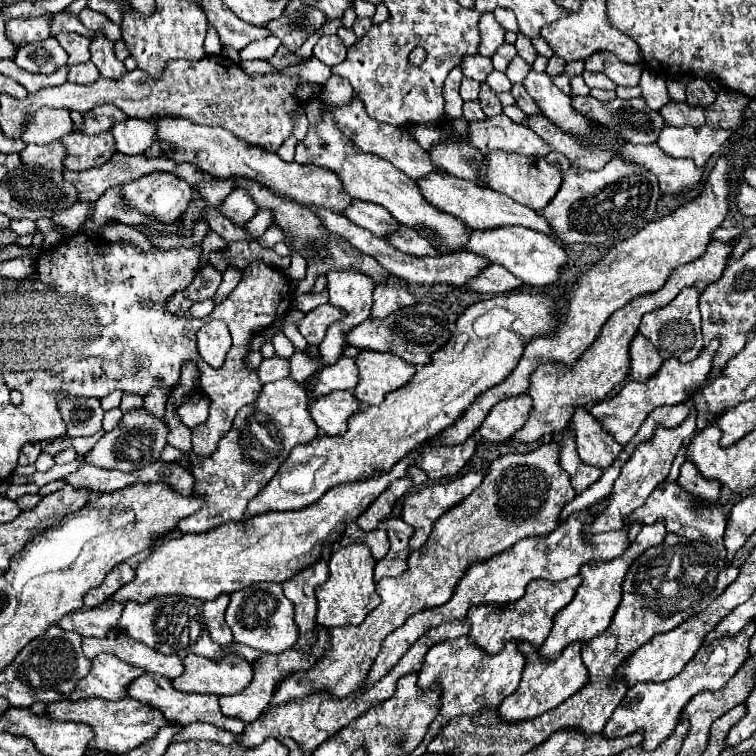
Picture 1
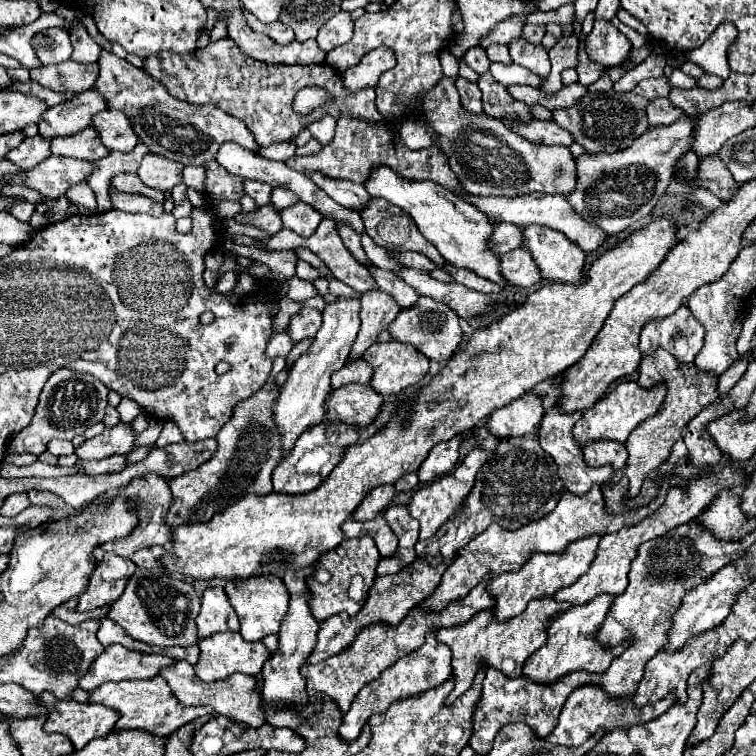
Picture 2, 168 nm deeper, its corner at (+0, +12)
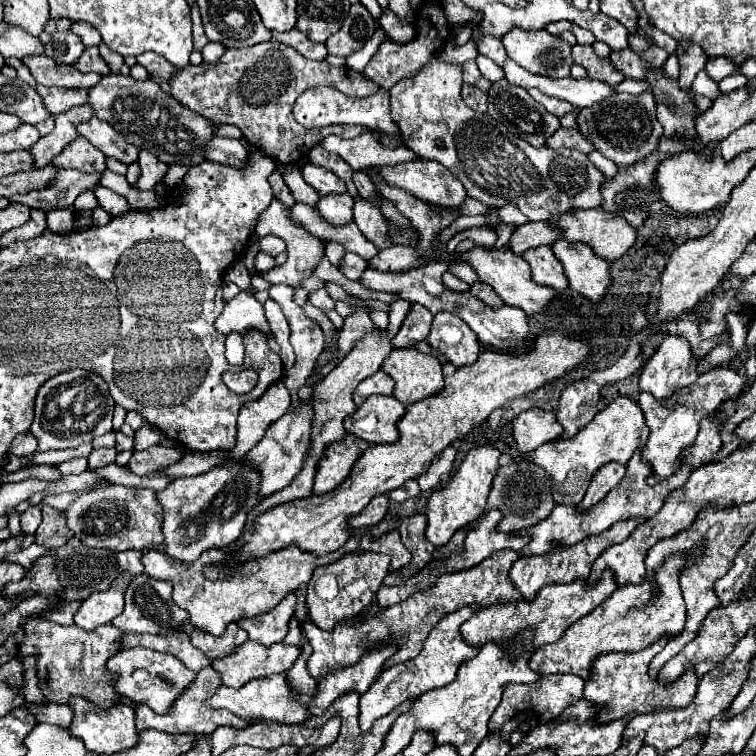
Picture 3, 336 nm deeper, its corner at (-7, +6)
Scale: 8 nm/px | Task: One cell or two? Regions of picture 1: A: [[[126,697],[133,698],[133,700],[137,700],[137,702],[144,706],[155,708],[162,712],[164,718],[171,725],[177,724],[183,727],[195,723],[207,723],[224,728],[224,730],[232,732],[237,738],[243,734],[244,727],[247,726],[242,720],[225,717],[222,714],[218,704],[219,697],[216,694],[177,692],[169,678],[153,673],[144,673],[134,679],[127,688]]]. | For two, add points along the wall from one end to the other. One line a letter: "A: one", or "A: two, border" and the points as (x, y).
A: one

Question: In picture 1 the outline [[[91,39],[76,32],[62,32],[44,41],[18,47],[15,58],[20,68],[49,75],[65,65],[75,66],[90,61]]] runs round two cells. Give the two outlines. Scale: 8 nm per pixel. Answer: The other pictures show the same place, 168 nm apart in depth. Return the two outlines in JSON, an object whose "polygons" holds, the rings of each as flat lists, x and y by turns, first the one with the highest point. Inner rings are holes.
{"polygons":[[[62,32,57,34,56,40,68,54,67,65,75,66,90,61,91,39,76,32]],[[49,37,44,41,18,47,13,60,28,72,49,75,65,67,68,57,56,37]]]}

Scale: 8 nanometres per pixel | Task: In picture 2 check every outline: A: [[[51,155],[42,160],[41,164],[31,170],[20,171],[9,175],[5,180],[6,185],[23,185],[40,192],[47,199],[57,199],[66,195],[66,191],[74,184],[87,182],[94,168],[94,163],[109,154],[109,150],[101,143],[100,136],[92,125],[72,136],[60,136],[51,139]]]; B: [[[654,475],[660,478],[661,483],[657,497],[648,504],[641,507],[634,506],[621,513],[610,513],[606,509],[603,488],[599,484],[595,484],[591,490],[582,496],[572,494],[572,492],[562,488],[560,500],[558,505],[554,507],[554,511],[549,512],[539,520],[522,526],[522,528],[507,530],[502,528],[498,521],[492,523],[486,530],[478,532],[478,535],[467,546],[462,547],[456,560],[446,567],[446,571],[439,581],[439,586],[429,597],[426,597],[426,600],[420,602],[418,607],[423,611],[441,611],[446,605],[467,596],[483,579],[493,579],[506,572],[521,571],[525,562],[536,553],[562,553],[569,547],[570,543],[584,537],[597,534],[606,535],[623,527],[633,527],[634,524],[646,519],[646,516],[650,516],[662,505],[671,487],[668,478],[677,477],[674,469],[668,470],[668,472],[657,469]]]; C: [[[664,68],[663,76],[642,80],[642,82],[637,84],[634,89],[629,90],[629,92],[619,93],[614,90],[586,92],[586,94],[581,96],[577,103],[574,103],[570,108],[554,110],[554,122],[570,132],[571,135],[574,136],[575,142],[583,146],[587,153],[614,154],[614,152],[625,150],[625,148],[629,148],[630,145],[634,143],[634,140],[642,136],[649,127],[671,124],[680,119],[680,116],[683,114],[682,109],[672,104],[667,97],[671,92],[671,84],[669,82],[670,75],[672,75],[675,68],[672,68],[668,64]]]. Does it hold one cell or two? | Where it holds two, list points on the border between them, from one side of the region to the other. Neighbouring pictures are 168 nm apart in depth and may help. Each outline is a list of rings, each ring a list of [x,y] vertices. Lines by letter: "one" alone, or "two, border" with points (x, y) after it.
A: two, border (51, 155), (74, 157), (92, 162)
B: one
C: two, border (666, 97), (656, 97), (646, 105), (646, 122), (649, 126)

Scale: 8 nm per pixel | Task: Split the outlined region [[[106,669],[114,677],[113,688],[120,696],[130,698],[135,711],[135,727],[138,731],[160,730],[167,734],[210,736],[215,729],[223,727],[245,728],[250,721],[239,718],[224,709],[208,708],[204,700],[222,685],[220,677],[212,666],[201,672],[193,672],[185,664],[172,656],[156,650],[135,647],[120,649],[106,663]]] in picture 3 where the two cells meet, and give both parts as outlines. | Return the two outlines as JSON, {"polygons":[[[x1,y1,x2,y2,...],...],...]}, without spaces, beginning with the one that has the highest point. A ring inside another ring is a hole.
{"polygons":[[[143,647,120,649,107,660,106,669,114,677,113,688,117,694,135,703,144,703,161,714,169,710,181,691,197,677,197,673,186,668,176,656]],[[207,666,201,672,197,673,197,677,190,682,189,686,185,687,185,690,181,691,173,705,169,707,169,710,163,714,157,713,151,710,149,706,141,702,133,704,133,710,135,711,135,727,138,731,145,730,160,730,167,734,179,735,197,735,206,734,210,736,215,732,215,729,223,727,232,728,245,728,250,726,250,721,245,721,244,718,239,718,233,714,233,712,224,709,208,708,204,705,204,700,210,698,210,695,222,685,220,677,216,670,213,670,212,666]]]}

